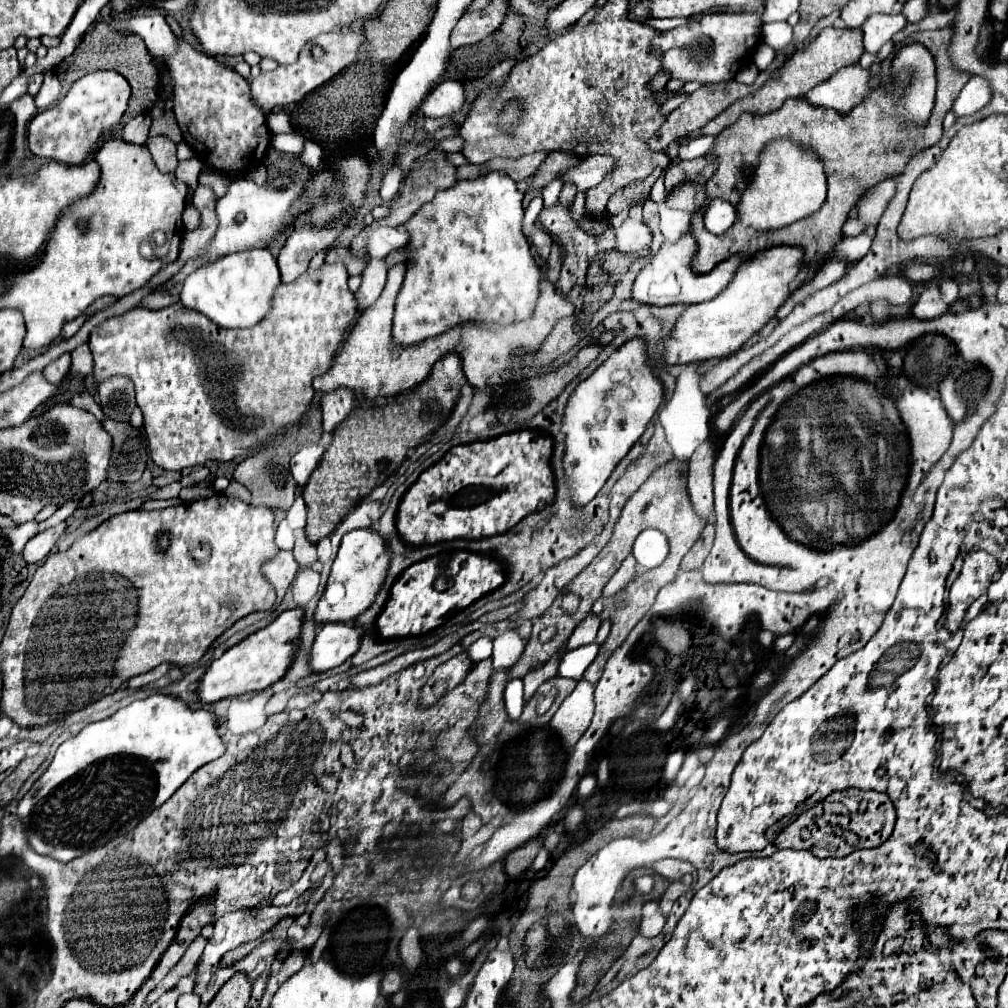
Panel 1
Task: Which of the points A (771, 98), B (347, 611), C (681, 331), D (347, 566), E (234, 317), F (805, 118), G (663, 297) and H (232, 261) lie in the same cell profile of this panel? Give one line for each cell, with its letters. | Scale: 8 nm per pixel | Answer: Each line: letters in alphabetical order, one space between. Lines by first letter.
A
B D
C
E H
F
G

